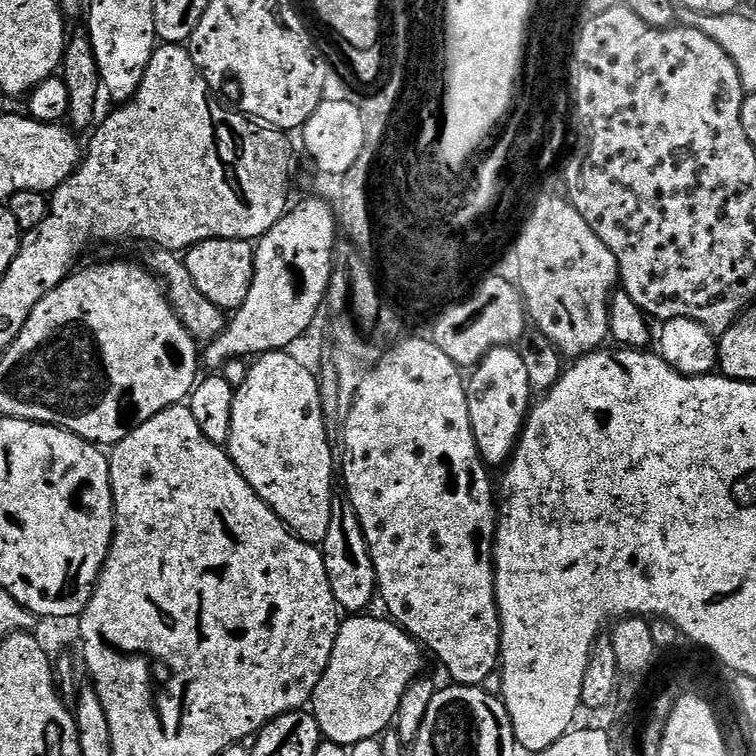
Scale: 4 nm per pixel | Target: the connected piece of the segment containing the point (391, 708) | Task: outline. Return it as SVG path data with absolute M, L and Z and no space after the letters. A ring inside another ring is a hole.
M352 614L341 623L330 662L310 701L310 711L316 717L321 737L329 744L351 746L363 740L377 739L395 721L402 694L406 694L413 680L423 673L420 671L424 668L425 653L421 645L391 619L375 620L368 615Z

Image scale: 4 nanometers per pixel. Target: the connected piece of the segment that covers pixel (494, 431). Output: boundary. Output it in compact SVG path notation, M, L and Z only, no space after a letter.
M504 345L488 351L471 376L465 388L476 448L485 465L501 467L511 459L531 409L534 393L527 367L517 347Z

